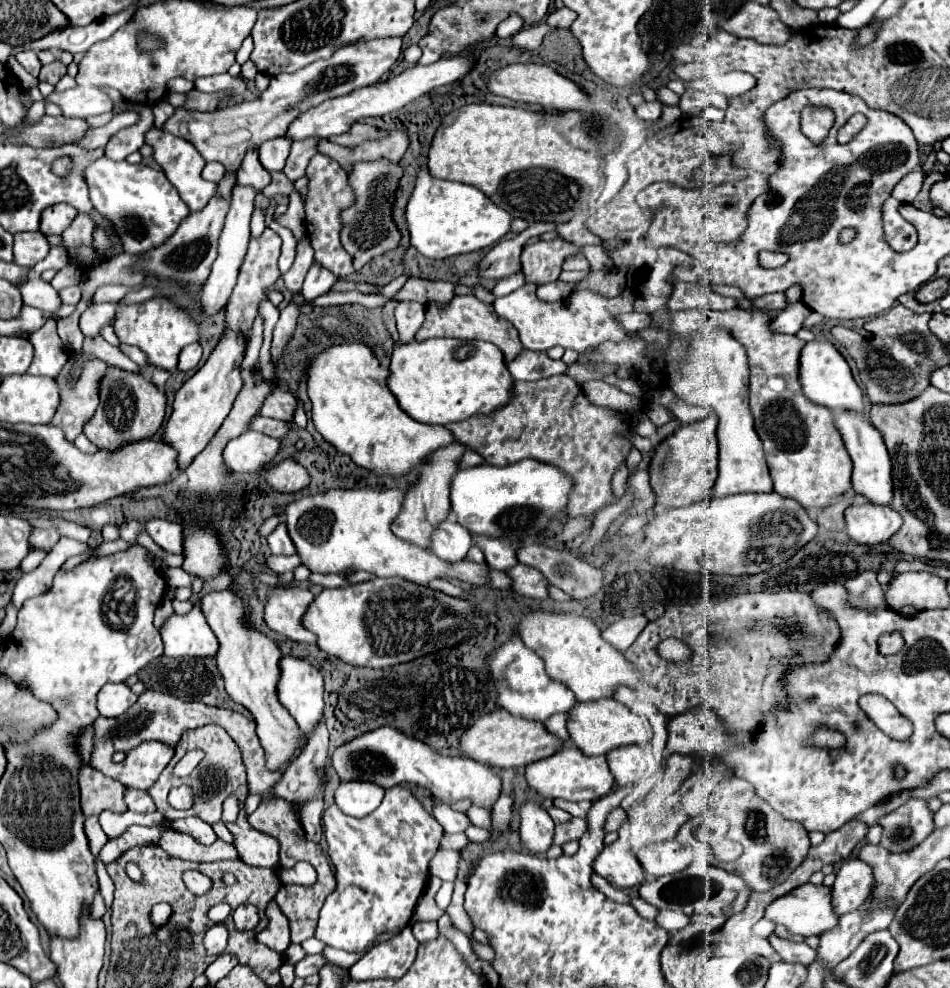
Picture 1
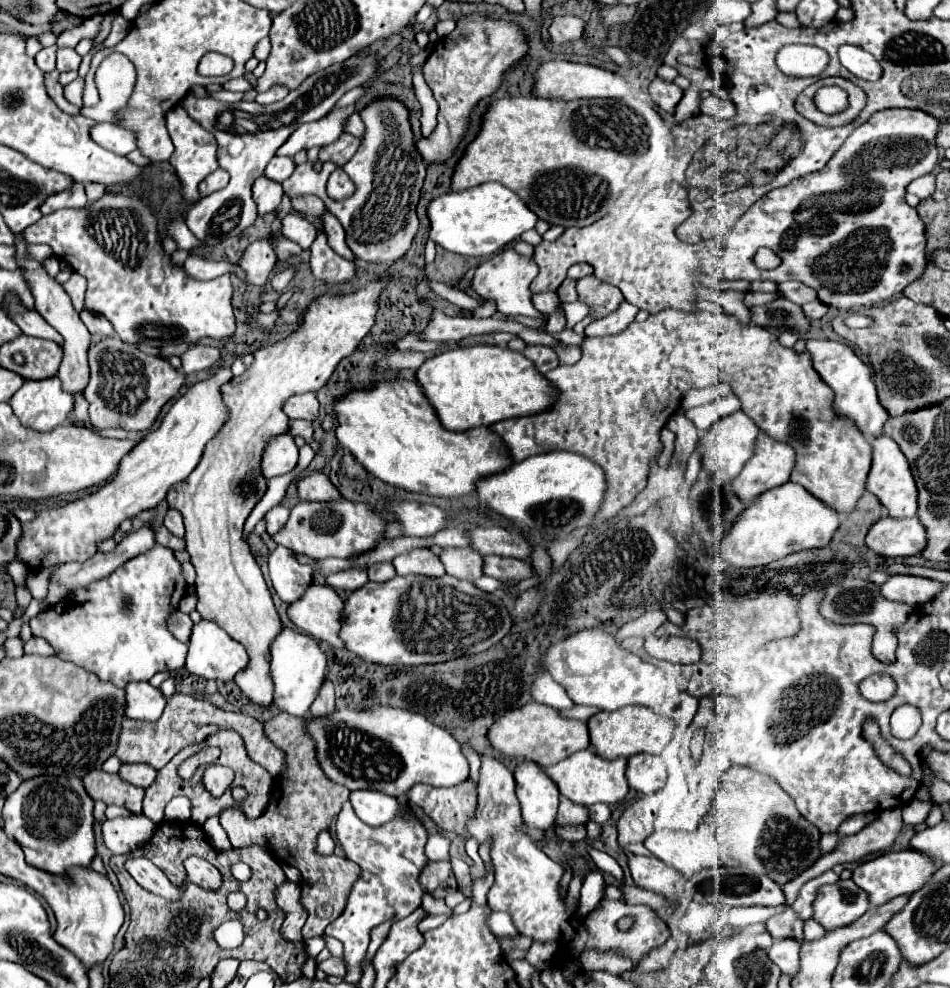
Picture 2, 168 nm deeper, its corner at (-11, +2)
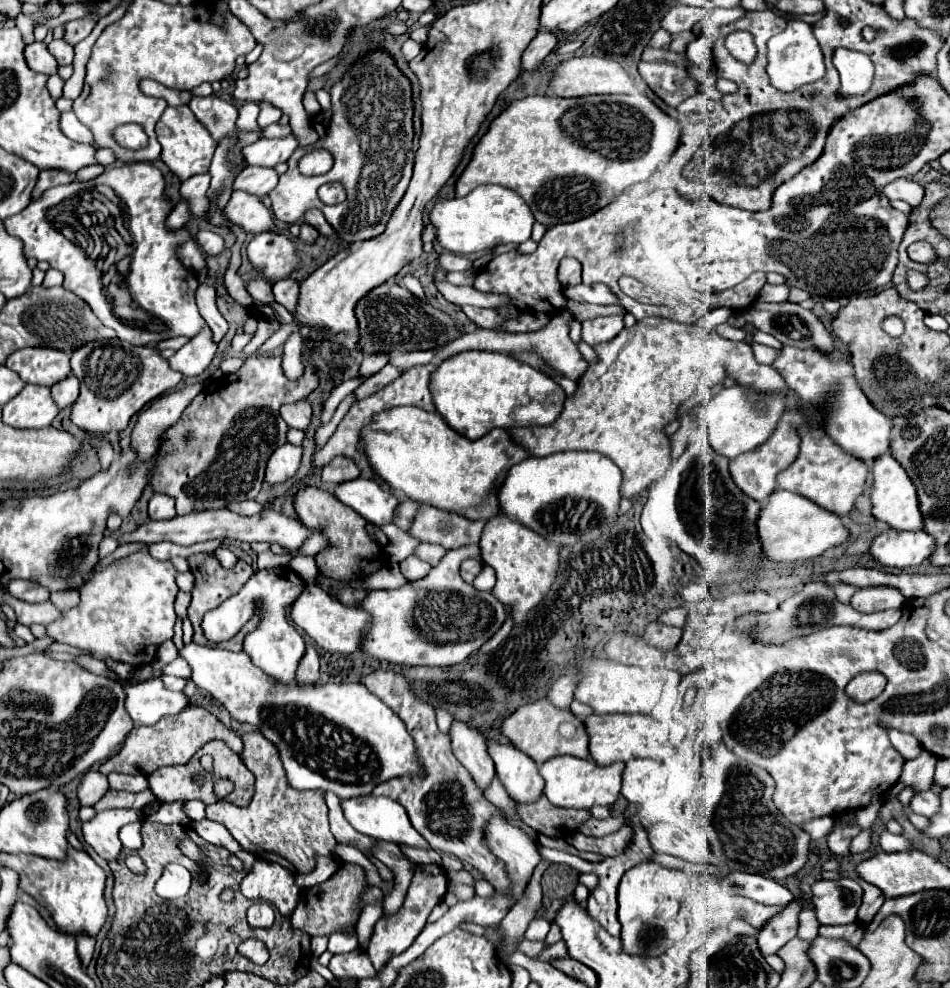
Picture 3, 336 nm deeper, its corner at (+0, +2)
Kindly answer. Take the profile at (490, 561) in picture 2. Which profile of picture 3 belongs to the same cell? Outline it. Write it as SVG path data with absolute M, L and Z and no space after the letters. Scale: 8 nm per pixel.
M469 558L469 560L465 560L465 562L461 564L459 574L461 574L461 578L463 578L465 582L473 582L473 578L475 578L475 576L481 572L481 568L483 568L483 564L481 564L479 560Z

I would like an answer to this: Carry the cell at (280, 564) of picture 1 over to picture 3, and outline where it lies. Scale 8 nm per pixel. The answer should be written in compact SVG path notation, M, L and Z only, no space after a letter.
M287 566L257 570L237 594L233 594L221 606L211 610L213 614L253 614L253 600L261 600L265 604L265 618L253 632L245 636L243 652L251 658L255 666L259 666L265 674L273 676L281 684L295 682L295 670L299 666L301 656L305 654L305 640L297 632L297 628L289 624L289 618L287 618L291 604L295 602L295 598L299 598L303 588L305 588L303 580Z

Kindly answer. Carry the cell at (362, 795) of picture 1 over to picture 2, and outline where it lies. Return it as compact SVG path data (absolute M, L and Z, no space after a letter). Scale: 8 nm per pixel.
M354 790L350 792L350 802L356 816L370 826L380 826L400 812L400 802L396 798L376 790Z

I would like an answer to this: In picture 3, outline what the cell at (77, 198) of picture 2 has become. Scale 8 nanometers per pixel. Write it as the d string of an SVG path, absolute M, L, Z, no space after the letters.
M41 170L37 178L37 186L33 188L33 198L39 198L45 190L59 186L59 184L69 184L75 180L75 174L65 174L63 170Z

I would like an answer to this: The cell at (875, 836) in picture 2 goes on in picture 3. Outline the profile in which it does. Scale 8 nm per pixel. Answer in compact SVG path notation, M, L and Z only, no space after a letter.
M863 830L863 832L859 832L853 838L853 842L851 842L851 854L865 852L865 850L869 850L869 846L871 846L871 832L869 830Z

